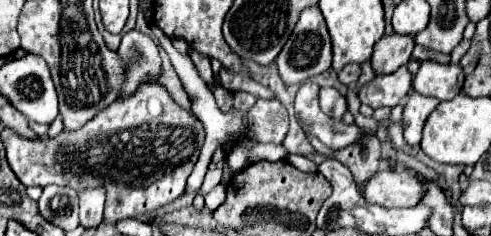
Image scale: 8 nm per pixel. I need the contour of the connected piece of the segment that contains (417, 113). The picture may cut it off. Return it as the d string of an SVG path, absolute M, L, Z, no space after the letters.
M413 92L403 108L403 132L405 132L405 140L411 146L417 146L421 142L421 130L423 124L427 120L427 116L435 110L435 106L439 104L437 98L425 98L423 94Z

